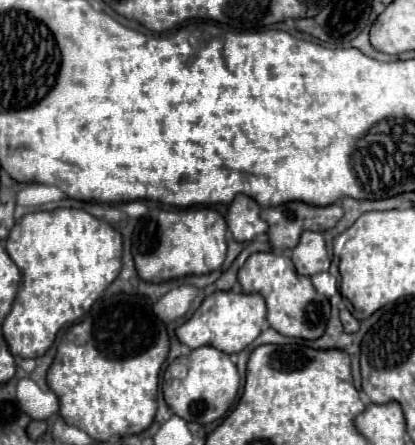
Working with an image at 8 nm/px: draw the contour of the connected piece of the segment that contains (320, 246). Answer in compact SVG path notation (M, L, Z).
M305 231L293 249L291 255L297 273L305 277L313 277L317 273L323 273L329 269L329 259L327 259L327 249L321 233Z

